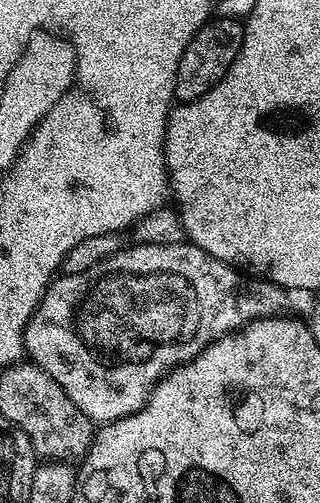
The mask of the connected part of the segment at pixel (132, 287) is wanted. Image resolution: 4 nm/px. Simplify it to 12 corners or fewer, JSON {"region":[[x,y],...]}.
{"region":[[196,245],[56,276],[26,356],[93,423],[133,415],[288,290]]}

